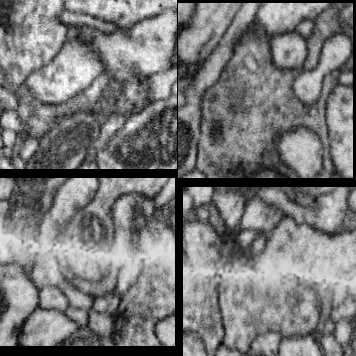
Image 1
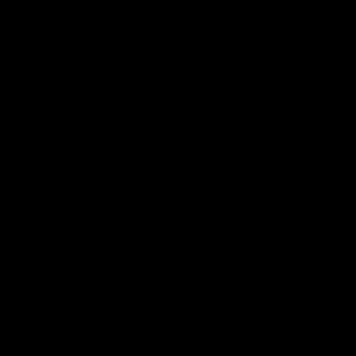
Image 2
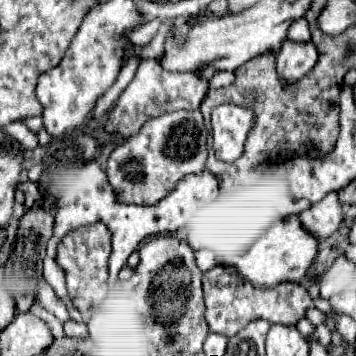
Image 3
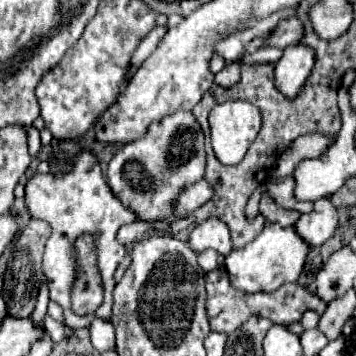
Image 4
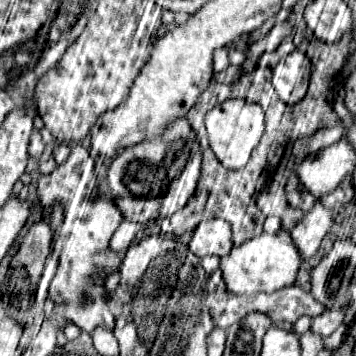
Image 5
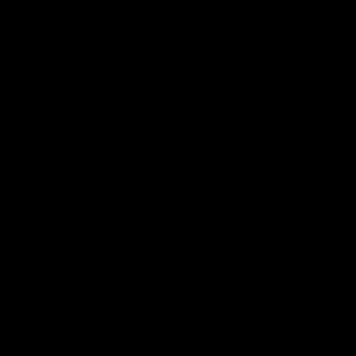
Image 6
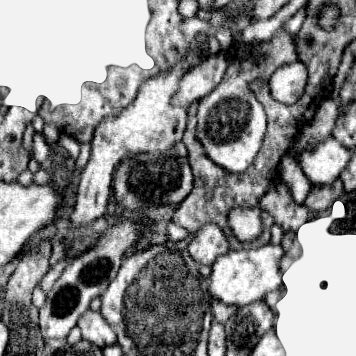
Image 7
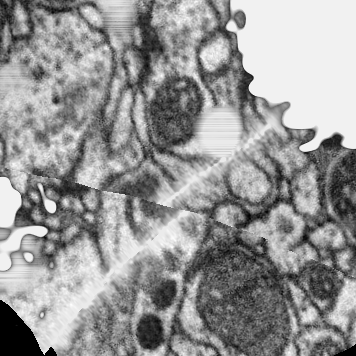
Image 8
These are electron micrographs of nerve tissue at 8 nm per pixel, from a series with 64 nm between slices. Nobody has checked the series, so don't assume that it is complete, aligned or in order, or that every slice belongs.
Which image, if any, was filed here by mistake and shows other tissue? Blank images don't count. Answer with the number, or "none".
none

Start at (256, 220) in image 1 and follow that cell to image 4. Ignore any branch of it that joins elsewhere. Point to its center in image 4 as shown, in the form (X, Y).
(283, 190)

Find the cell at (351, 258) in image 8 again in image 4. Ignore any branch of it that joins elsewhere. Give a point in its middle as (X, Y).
(340, 309)

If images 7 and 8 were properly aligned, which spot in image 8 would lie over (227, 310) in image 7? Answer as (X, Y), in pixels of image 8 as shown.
(299, 273)

